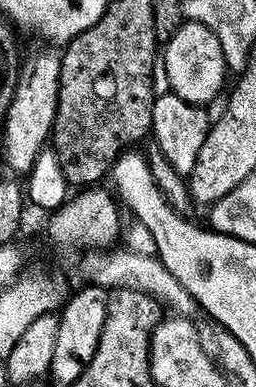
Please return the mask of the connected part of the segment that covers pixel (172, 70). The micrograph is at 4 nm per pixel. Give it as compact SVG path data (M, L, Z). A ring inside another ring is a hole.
M185 22L177 34L165 45L161 52L161 68L167 71L170 91L185 102L207 106L219 92L223 75L229 72L227 60L223 56L223 42L218 31L203 24Z

